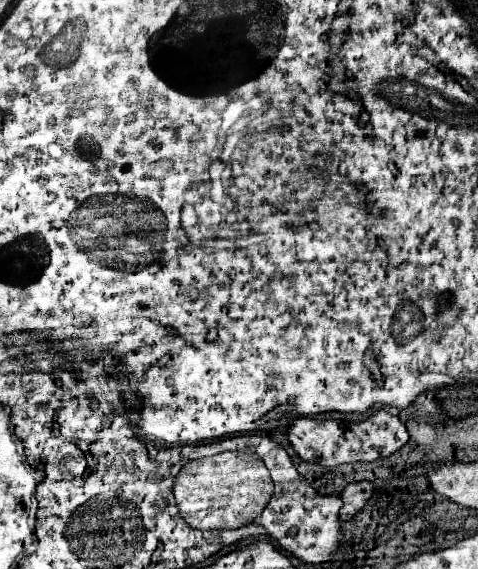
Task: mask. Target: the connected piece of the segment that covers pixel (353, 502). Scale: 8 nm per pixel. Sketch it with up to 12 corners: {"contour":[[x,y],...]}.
{"contour":[[352,483],[344,489],[340,519],[348,521],[366,507],[372,483]]}

